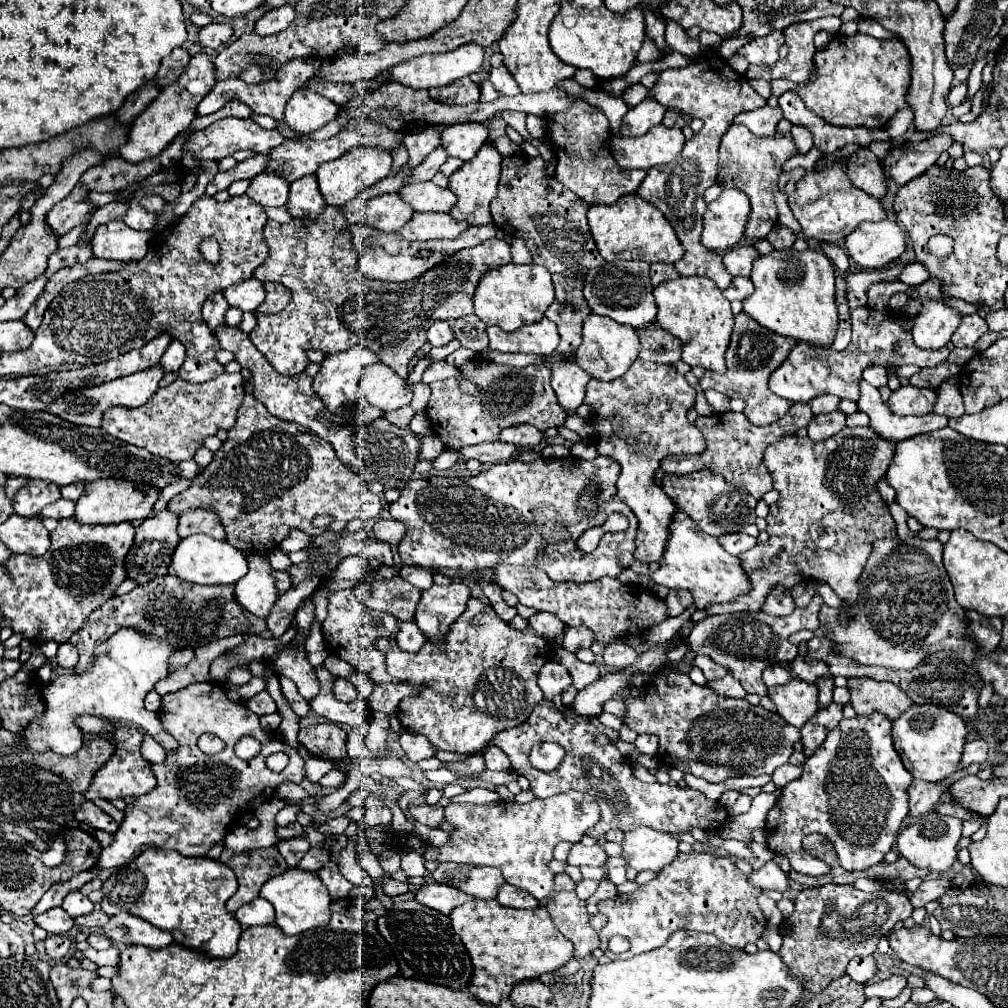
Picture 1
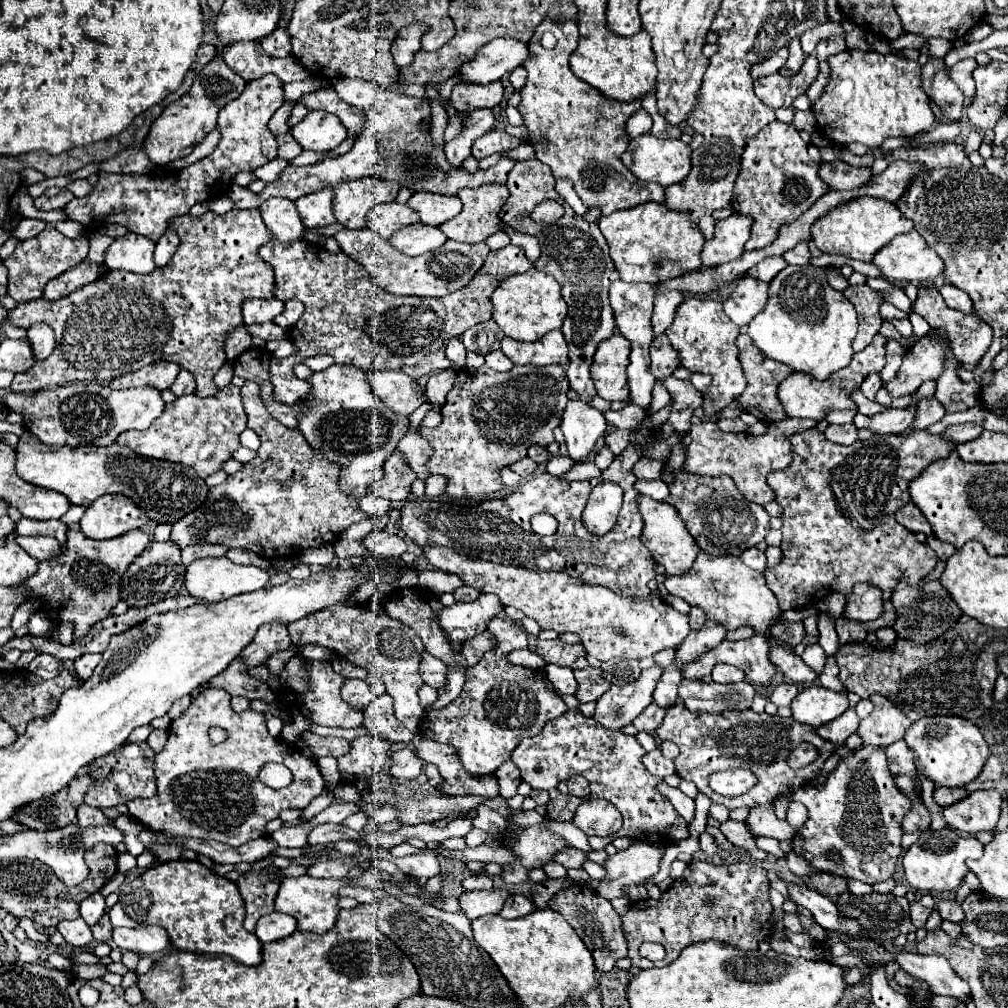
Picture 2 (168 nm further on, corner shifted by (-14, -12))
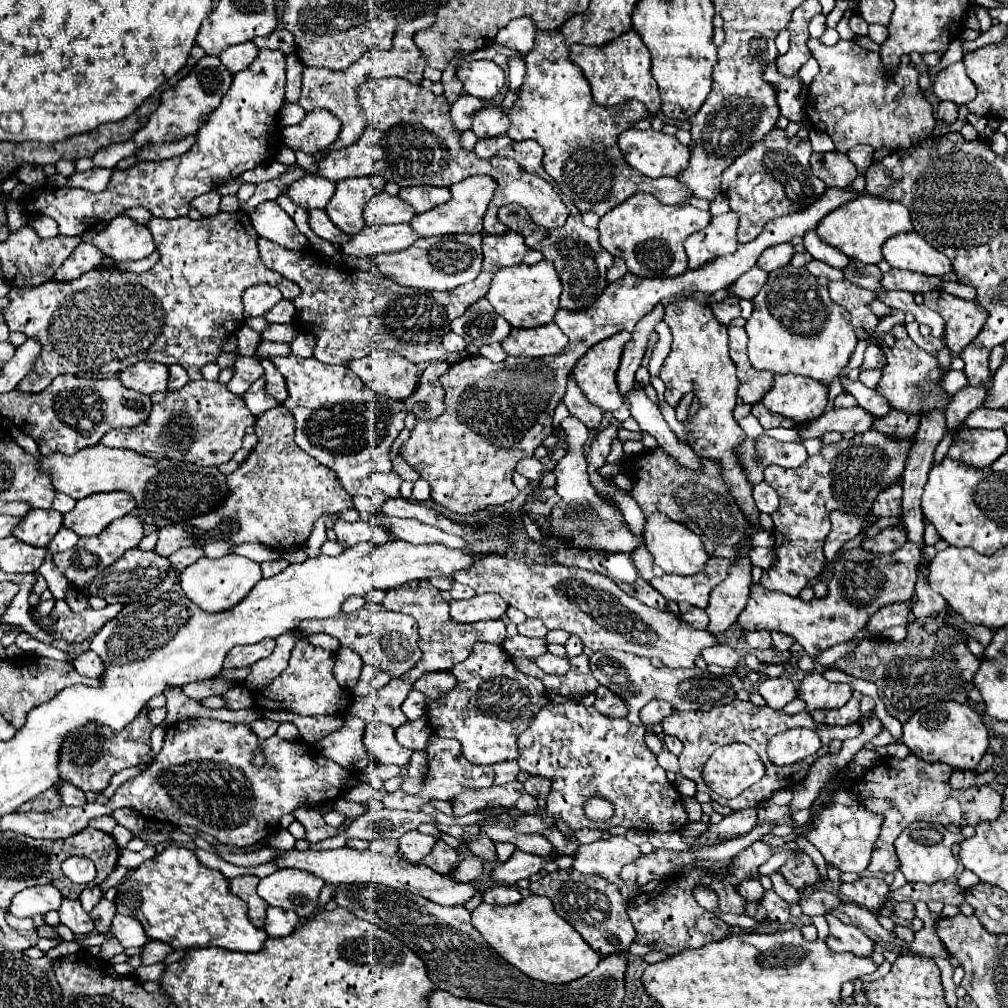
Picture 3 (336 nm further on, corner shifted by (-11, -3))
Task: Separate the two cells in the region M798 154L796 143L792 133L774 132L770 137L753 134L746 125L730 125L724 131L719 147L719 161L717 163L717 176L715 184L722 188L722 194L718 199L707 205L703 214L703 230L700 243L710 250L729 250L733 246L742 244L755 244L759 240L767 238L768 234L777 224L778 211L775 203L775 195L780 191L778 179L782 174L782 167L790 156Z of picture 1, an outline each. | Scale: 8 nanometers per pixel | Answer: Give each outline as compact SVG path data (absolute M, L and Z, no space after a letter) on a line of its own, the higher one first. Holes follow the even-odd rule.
M730 125L724 131L719 147L719 161L715 184L722 189L738 189L745 192L749 198L748 219L745 221L744 242L755 244L767 238L777 224L778 211L775 195L780 191L778 179L782 167L790 156L798 154L792 133L774 132L770 137L753 134L746 125Z
M722 189L718 199L707 205L703 214L700 243L710 250L729 250L744 242L749 198L738 189Z

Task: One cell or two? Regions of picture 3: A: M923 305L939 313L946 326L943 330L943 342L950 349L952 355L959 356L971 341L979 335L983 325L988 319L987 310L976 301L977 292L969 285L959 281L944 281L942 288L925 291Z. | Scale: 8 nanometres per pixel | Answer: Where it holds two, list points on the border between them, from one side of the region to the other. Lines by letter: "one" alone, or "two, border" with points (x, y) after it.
A: two, border (942, 287), (946, 292), (953, 295), (975, 300)

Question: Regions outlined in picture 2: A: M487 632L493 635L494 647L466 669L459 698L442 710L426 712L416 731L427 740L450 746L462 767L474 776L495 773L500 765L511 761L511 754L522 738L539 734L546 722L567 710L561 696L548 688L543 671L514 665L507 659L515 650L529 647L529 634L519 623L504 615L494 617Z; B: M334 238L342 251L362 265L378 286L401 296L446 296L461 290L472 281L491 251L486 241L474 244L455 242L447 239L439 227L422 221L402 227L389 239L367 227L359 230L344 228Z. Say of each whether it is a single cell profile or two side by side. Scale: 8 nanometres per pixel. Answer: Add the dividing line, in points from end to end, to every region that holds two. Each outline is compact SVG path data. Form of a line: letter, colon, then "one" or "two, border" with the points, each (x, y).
A: one
B: two, border (389, 239), (388, 242), (391, 245), (411, 256), (426, 253), (448, 241)

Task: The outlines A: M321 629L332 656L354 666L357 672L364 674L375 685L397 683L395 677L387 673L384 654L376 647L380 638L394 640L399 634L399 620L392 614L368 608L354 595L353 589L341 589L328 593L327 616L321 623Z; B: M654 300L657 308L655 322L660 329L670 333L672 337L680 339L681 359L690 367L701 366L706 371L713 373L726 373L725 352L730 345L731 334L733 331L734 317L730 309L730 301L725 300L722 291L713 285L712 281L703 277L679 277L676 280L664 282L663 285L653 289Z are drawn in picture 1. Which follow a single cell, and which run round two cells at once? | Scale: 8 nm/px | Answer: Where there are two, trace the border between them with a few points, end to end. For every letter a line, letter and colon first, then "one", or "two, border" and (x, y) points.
A: one
B: one

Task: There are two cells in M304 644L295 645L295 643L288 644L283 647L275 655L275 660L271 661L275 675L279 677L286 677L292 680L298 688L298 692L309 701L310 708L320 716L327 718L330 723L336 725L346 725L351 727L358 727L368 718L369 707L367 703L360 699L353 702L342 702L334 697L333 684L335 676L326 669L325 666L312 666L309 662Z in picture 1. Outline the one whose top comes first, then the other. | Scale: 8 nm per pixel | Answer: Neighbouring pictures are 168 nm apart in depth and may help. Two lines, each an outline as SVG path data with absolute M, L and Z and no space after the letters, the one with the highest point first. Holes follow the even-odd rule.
M288 644L271 661L275 675L292 680L298 692L307 700L314 698L320 690L314 666L309 662L304 644Z
M325 666L314 668L320 690L314 698L309 699L310 708L330 723L358 727L368 718L369 707L360 699L353 702L342 702L334 697L333 684L335 676Z

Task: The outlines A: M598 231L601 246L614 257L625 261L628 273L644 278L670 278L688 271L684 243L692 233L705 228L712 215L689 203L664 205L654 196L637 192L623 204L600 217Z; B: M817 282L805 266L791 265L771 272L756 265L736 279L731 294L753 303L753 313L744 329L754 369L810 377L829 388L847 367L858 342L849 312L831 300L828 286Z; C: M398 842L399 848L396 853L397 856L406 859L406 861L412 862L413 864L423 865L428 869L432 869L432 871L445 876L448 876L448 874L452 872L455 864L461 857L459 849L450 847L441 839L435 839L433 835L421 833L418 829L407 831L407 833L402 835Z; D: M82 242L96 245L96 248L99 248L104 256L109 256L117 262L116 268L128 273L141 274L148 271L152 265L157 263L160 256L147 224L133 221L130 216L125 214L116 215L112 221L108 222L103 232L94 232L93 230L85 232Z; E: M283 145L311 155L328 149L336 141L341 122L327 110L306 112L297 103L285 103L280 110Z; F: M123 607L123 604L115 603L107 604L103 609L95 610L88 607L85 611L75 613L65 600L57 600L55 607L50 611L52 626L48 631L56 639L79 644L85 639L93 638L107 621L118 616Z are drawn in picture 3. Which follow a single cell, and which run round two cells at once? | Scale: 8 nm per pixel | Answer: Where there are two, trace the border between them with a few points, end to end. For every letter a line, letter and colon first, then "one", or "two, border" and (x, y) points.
A: one
B: two, border (768, 272), (766, 281), (752, 300)
C: two, border (436, 839), (430, 851), (416, 863)
D: two, border (156, 250), (140, 259), (117, 263)
E: two, border (307, 112), (298, 122), (283, 127)
F: one

